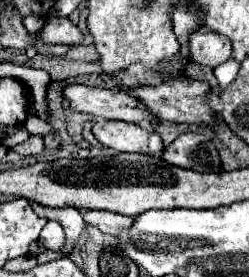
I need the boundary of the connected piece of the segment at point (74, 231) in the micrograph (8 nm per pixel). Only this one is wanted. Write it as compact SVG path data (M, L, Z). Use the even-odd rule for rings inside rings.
M31 204L33 210L39 214L39 216L49 216L49 220L57 220L61 222L63 230L65 230L65 238L67 242L77 242L83 234L83 230L87 228L83 216L79 210L75 208L47 208L47 206L41 206L41 204Z

